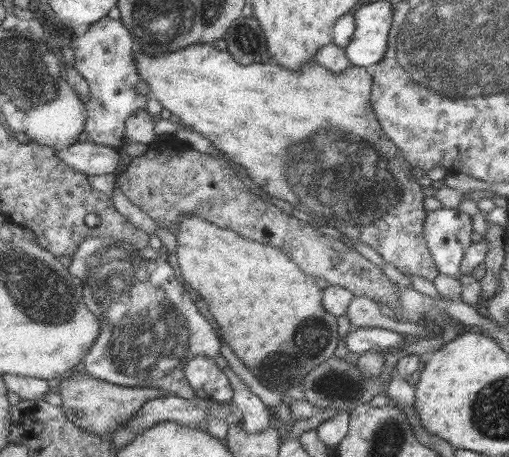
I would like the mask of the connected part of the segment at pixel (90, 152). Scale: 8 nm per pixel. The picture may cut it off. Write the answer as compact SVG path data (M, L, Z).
M88 140L71 144L64 150L56 150L54 155L72 170L87 176L110 174L118 166L117 150Z

